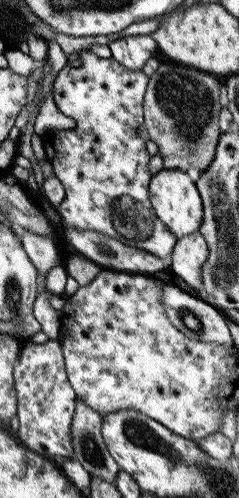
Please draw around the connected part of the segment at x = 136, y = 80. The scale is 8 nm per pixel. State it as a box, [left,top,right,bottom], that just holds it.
[41,50,177,262]

